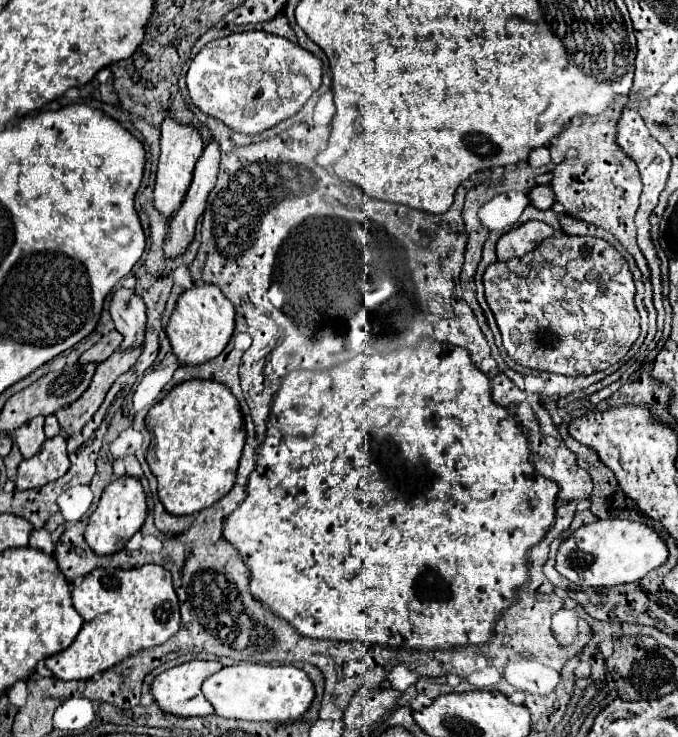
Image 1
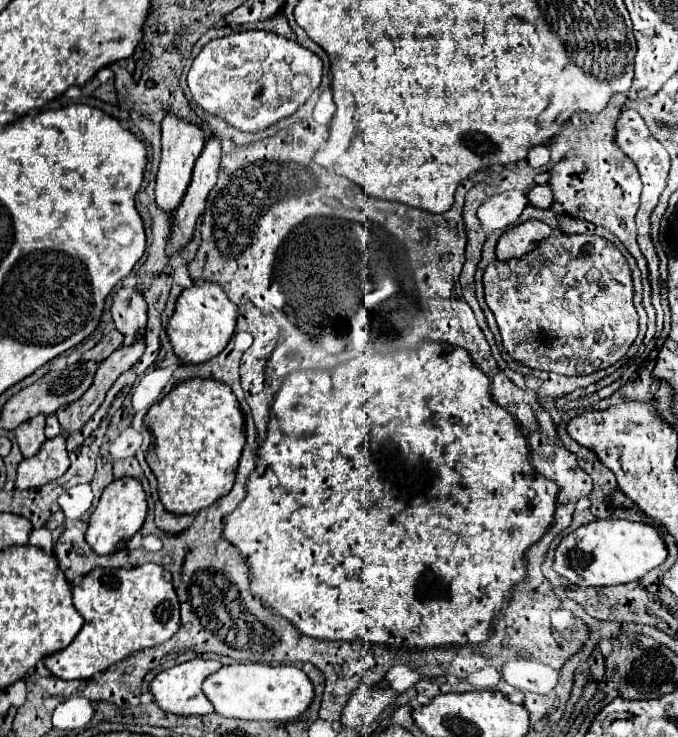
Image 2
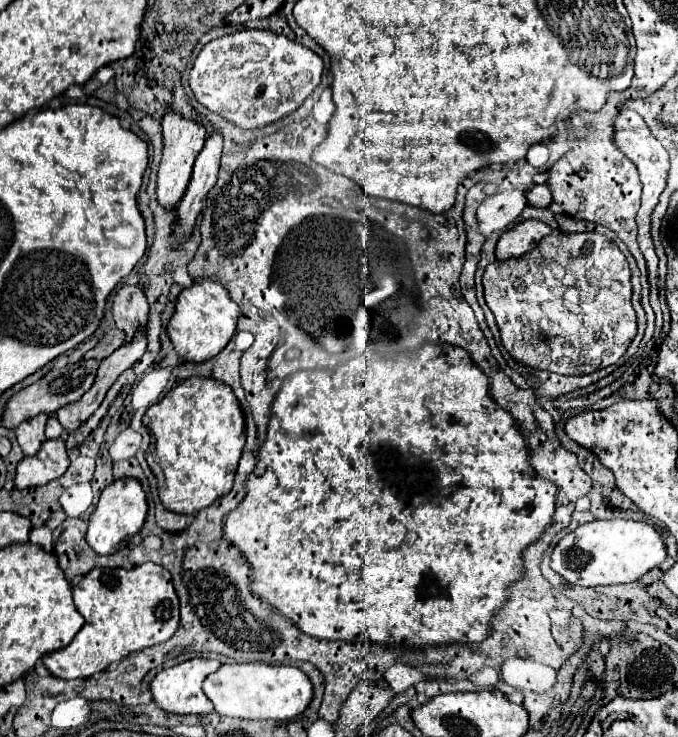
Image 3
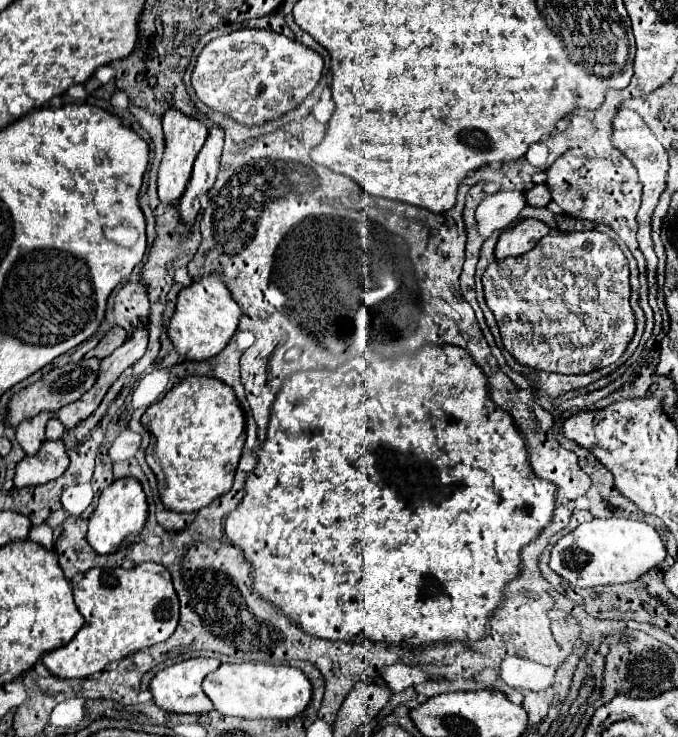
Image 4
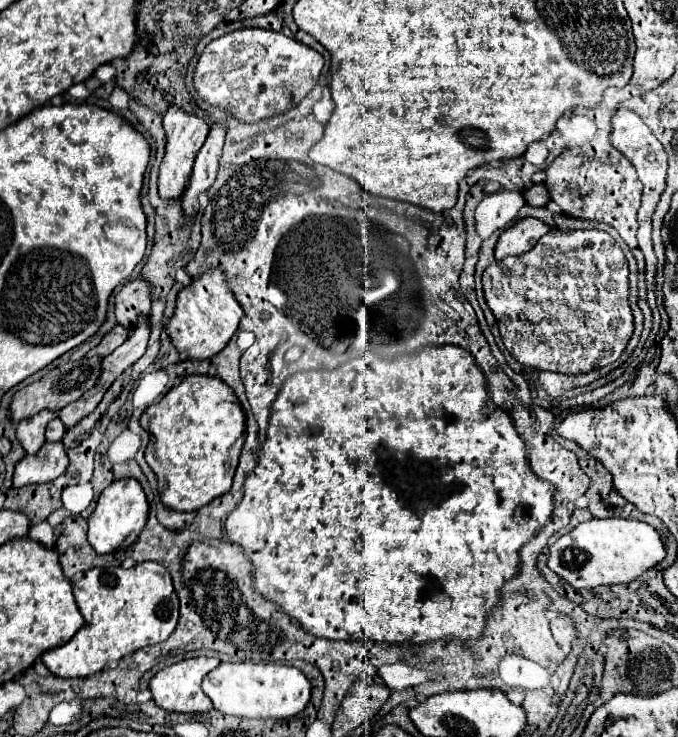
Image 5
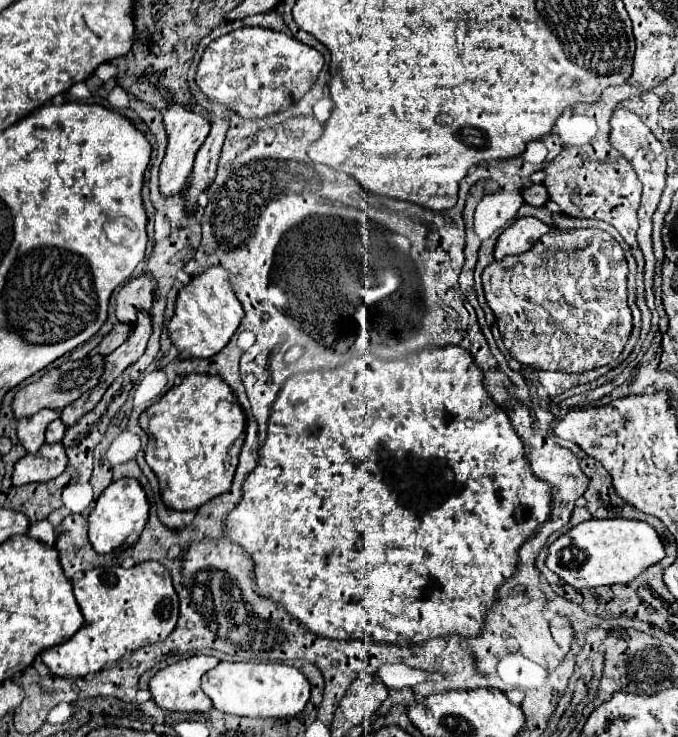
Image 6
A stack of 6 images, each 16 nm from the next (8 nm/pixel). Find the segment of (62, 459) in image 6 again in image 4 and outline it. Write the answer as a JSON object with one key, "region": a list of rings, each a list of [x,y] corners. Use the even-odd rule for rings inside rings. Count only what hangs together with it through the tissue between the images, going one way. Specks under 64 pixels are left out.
{"region":[[[46,440],[42,450],[46,452],[44,460],[40,460],[38,456],[28,456],[22,462],[18,462],[14,476],[16,488],[40,486],[44,482],[60,478],[66,472],[70,460],[62,440]]]}

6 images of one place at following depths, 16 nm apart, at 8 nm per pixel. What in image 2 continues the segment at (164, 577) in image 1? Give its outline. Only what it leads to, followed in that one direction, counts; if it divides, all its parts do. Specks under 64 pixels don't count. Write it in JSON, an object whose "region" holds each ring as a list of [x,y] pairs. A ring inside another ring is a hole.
{"region":[[[142,564],[130,570],[96,568],[90,574],[86,574],[80,584],[72,588],[72,598],[74,598],[74,608],[84,618],[84,626],[74,638],[72,646],[44,658],[46,668],[60,680],[88,680],[96,672],[108,670],[112,664],[124,660],[126,656],[138,650],[166,642],[180,628],[180,606],[178,606],[178,596],[172,588],[172,576],[168,570],[164,570],[158,564]]]}

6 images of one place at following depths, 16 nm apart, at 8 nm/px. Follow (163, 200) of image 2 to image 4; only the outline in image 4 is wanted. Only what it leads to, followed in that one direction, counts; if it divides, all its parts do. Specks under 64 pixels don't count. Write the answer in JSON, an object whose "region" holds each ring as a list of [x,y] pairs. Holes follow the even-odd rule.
{"region":[[[172,108],[164,114],[162,128],[164,128],[164,156],[158,170],[158,198],[164,206],[168,206],[168,204],[176,204],[182,198],[184,188],[188,186],[188,180],[192,176],[192,164],[196,160],[196,152],[200,152],[200,148],[204,146],[208,132],[204,122],[188,118]]]}

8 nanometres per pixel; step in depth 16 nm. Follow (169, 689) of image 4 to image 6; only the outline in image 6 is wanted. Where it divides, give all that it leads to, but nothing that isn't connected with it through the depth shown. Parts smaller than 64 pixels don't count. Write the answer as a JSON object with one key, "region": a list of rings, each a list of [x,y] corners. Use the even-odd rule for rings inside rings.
{"region":[[[192,656],[186,660],[180,660],[176,664],[170,664],[166,668],[162,668],[160,672],[154,674],[154,678],[150,680],[150,692],[154,702],[170,712],[208,712],[212,708],[210,698],[202,692],[200,688],[200,680],[204,676],[204,672],[216,668],[220,660],[216,656]]]}

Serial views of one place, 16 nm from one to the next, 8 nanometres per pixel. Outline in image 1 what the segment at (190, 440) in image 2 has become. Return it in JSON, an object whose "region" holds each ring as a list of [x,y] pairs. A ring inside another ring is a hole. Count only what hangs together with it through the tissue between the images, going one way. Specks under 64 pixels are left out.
{"region":[[[188,380],[174,386],[158,404],[154,404],[146,416],[146,428],[152,436],[150,448],[146,452],[146,462],[158,480],[158,496],[166,512],[172,516],[190,516],[202,508],[212,506],[216,500],[224,498],[236,484],[236,472],[240,454],[246,442],[246,430],[242,424],[242,414],[236,396],[228,392],[216,380]]]}

